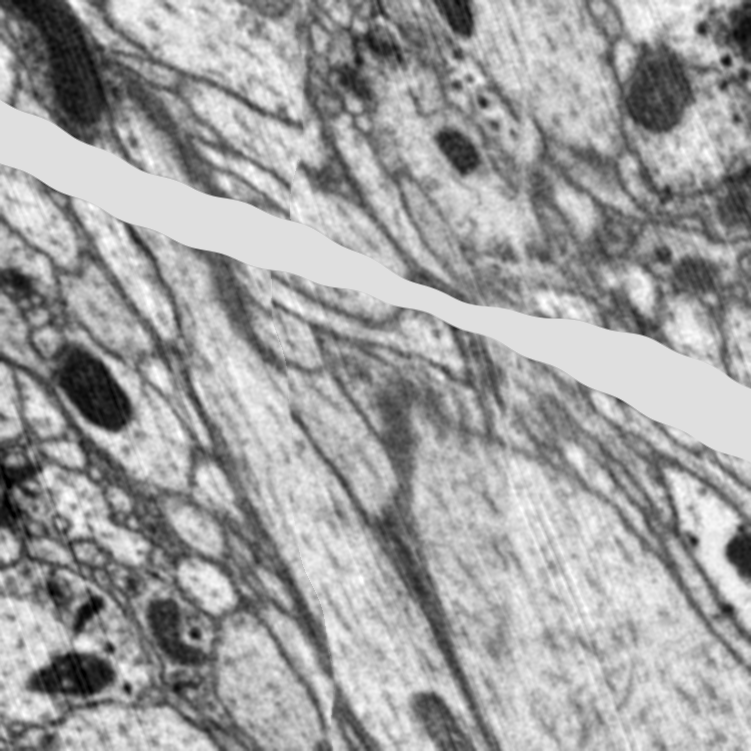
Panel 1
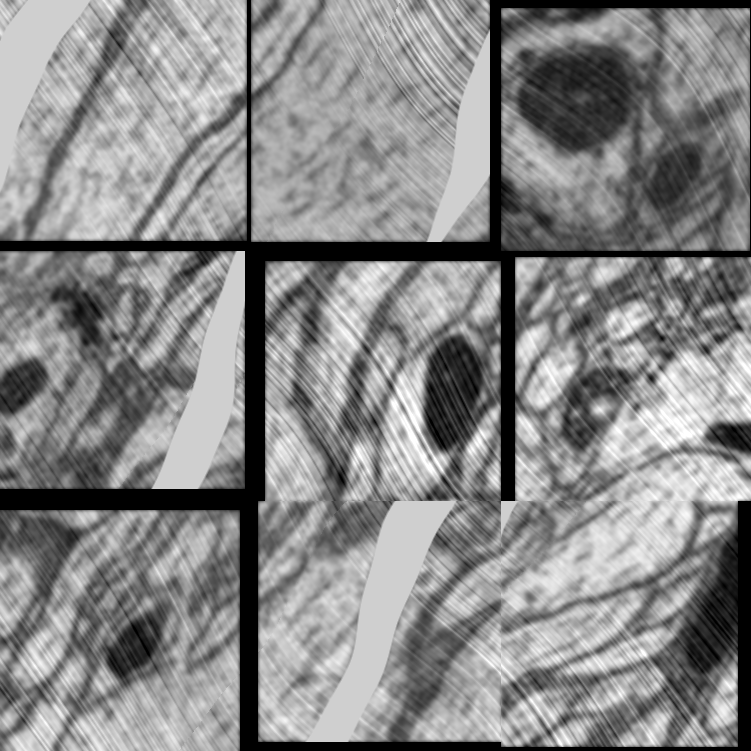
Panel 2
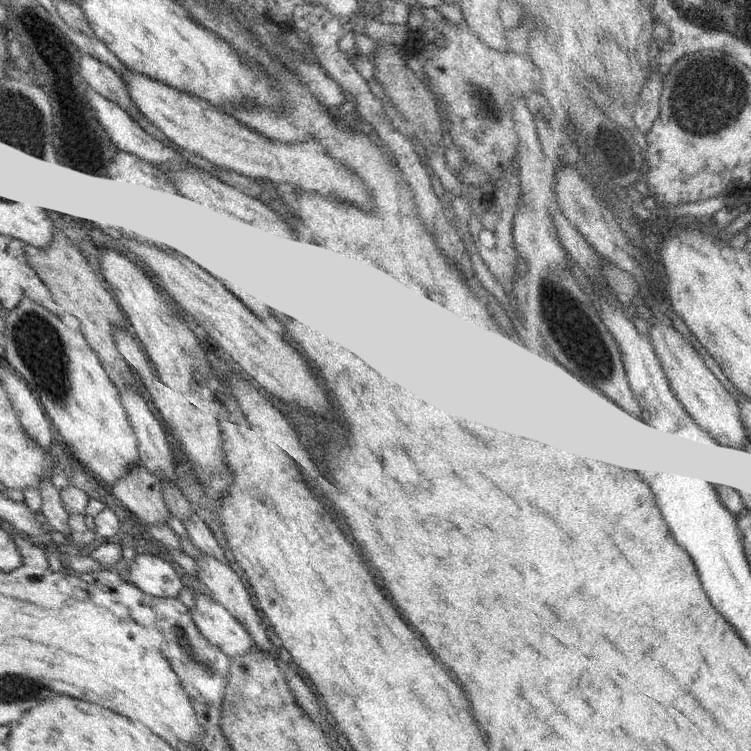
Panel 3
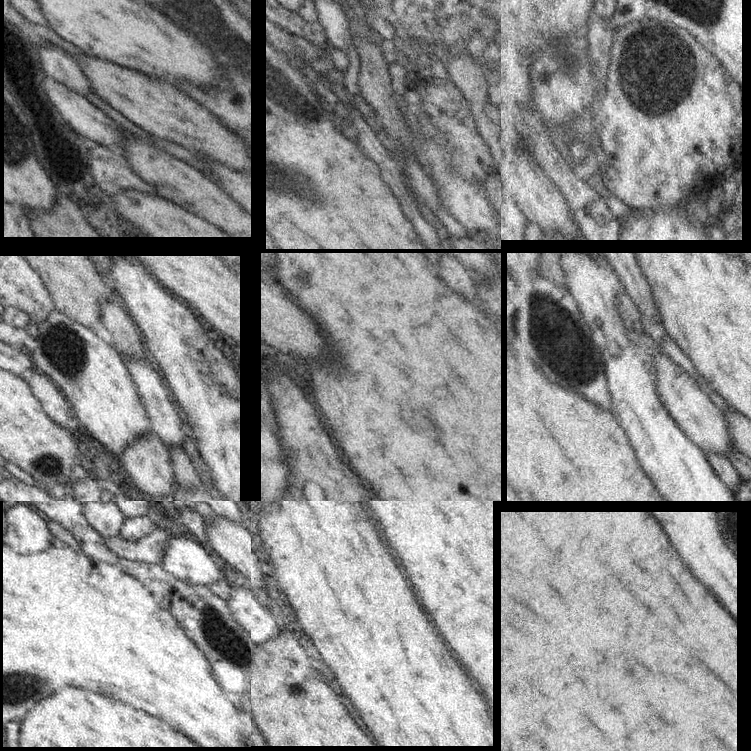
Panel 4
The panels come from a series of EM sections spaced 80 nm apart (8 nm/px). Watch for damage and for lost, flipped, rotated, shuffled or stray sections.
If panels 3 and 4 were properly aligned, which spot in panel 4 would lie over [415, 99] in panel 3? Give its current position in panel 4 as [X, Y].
[401, 134]

